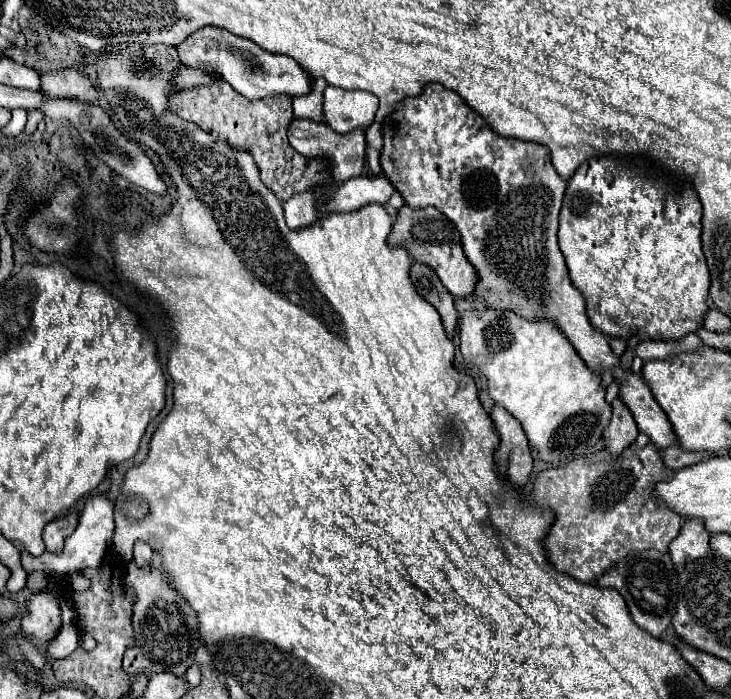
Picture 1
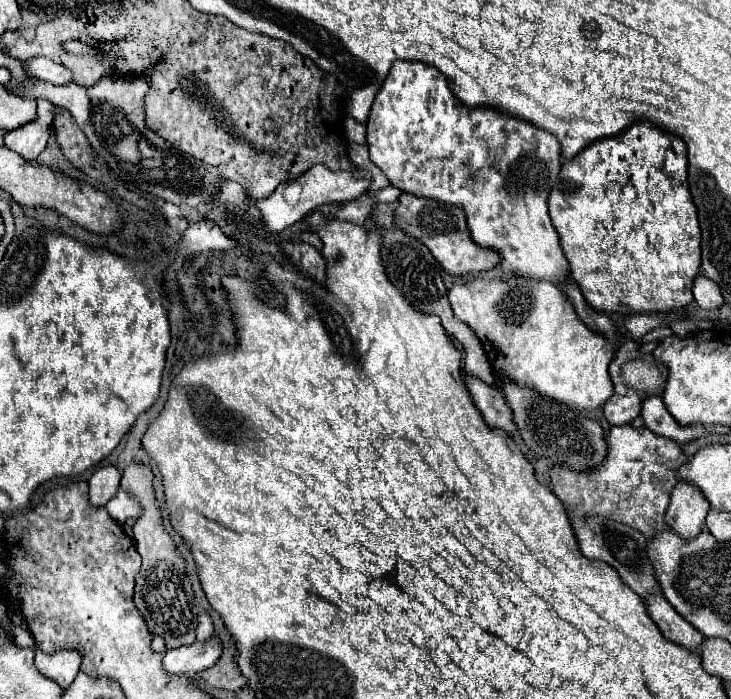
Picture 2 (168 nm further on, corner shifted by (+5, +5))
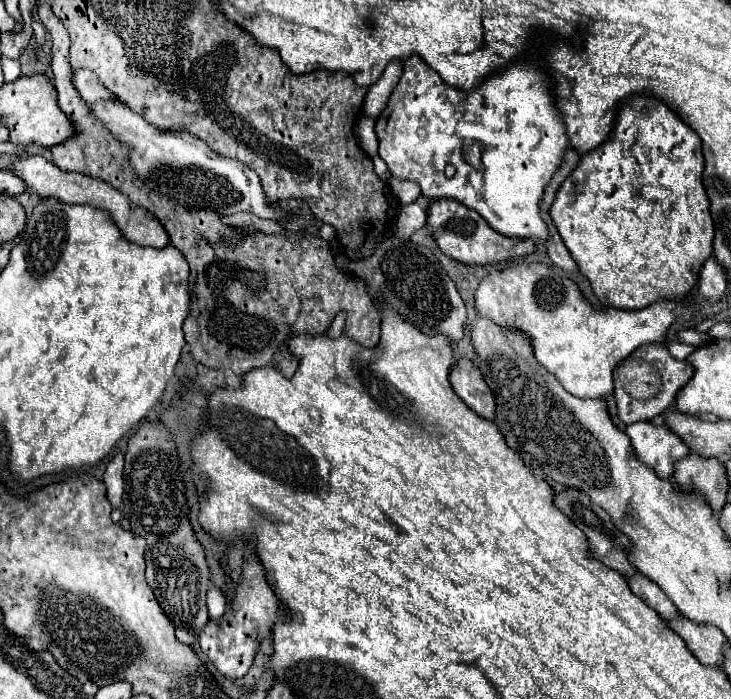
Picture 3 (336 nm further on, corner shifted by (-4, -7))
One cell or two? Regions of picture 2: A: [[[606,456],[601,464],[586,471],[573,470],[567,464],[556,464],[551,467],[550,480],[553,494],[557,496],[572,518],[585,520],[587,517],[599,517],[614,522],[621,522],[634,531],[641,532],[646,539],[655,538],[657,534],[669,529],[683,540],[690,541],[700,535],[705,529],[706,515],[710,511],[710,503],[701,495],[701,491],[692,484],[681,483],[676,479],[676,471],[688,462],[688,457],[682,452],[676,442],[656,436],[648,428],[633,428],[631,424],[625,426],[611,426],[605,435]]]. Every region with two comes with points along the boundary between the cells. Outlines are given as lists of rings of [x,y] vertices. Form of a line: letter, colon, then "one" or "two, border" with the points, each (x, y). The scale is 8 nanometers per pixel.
A: two, border (679, 482), (671, 490), (669, 504), (665, 509), (664, 520), (667, 528)

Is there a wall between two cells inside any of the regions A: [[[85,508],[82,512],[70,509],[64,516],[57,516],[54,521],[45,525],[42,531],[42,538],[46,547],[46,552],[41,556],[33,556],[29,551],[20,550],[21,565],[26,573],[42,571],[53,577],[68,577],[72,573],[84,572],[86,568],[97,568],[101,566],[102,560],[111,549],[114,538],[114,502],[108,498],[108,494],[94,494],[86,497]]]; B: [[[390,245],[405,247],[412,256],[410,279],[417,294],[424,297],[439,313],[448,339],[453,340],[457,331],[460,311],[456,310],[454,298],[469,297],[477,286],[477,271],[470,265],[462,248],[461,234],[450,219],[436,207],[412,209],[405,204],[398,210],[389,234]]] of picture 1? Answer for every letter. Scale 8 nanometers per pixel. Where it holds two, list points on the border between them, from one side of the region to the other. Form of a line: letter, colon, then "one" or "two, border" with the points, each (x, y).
A: two, border (82, 512), (74, 531), (63, 542), (61, 551), (57, 553), (46, 552)
B: two, border (412, 260), (416, 259), (427, 264), (454, 297)

